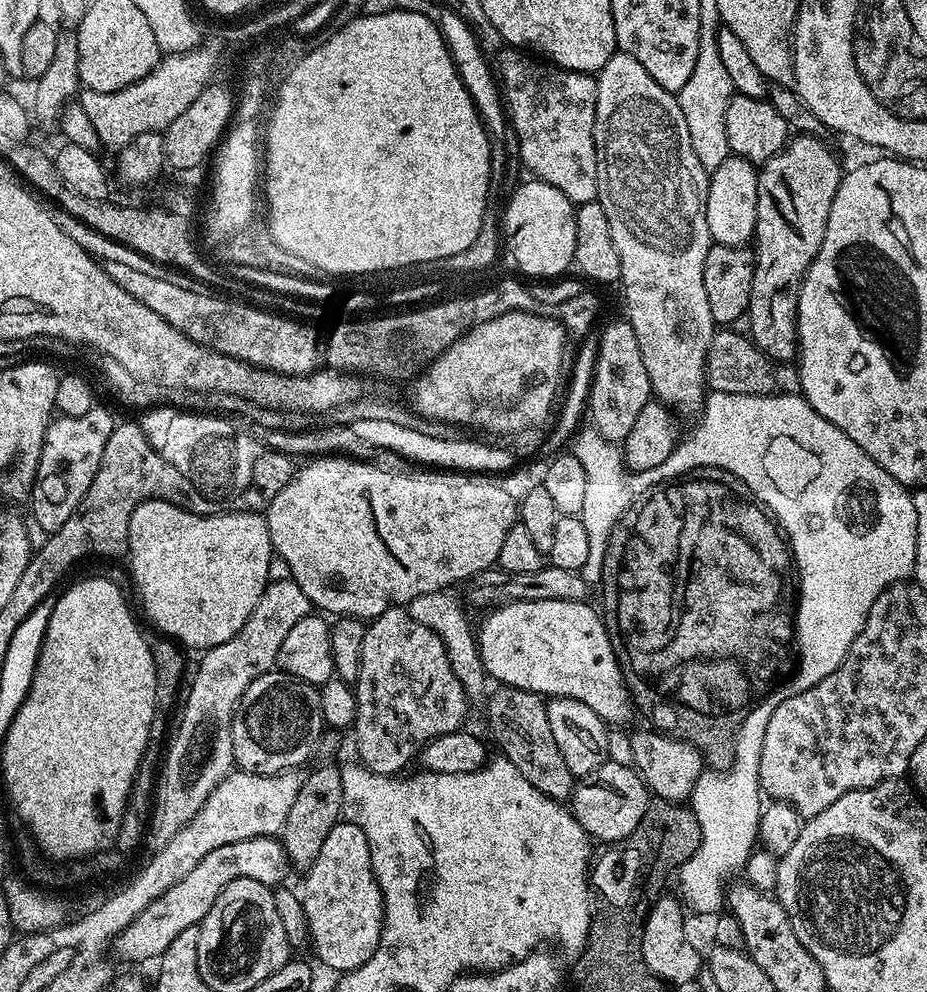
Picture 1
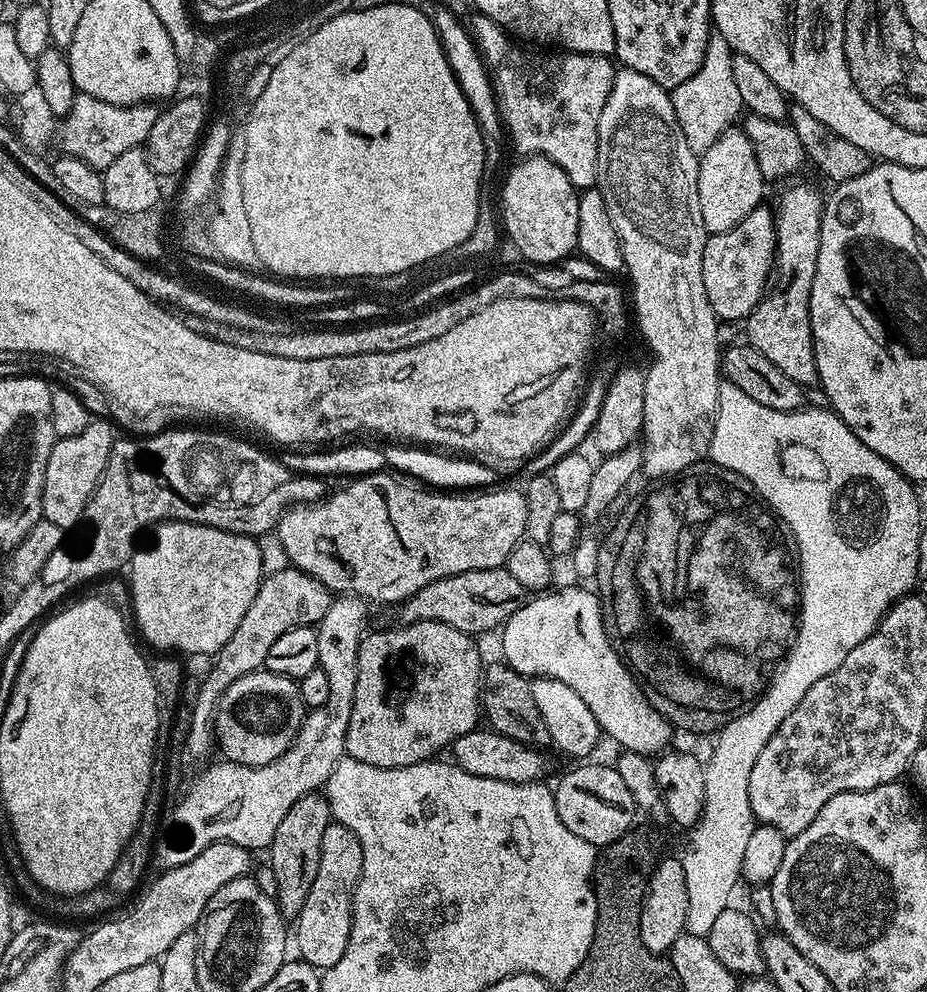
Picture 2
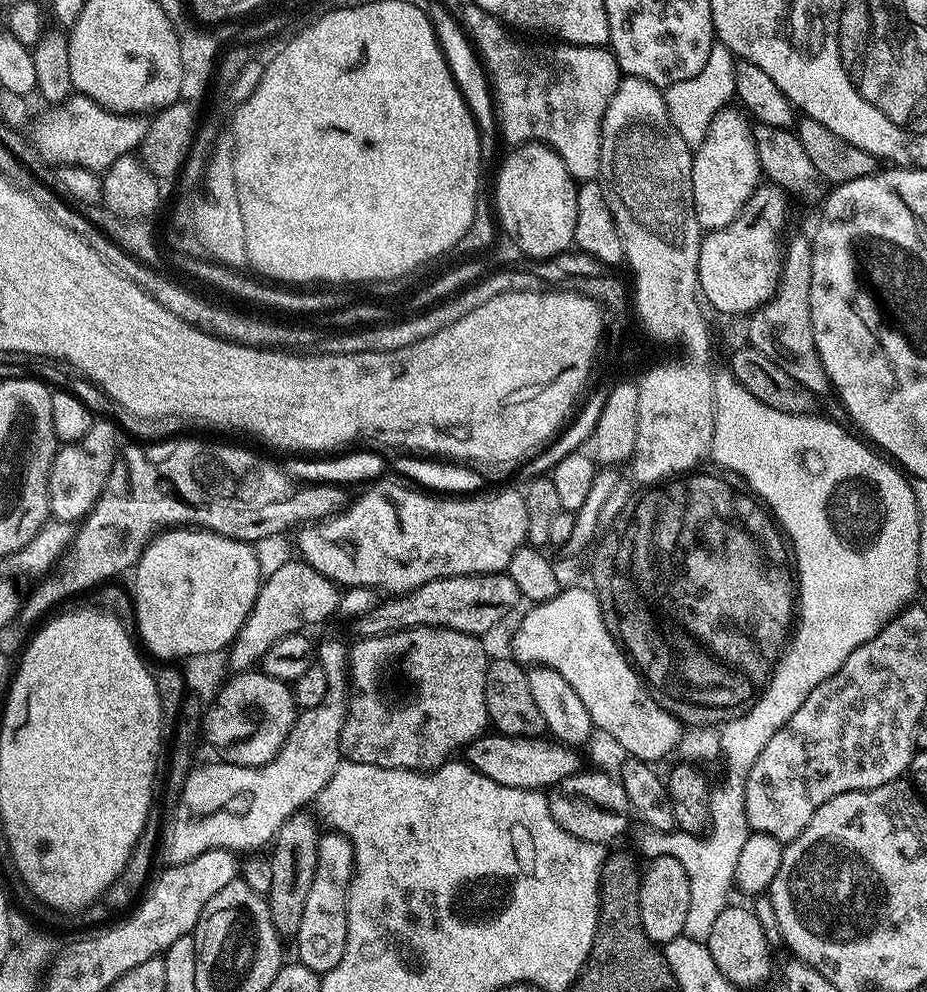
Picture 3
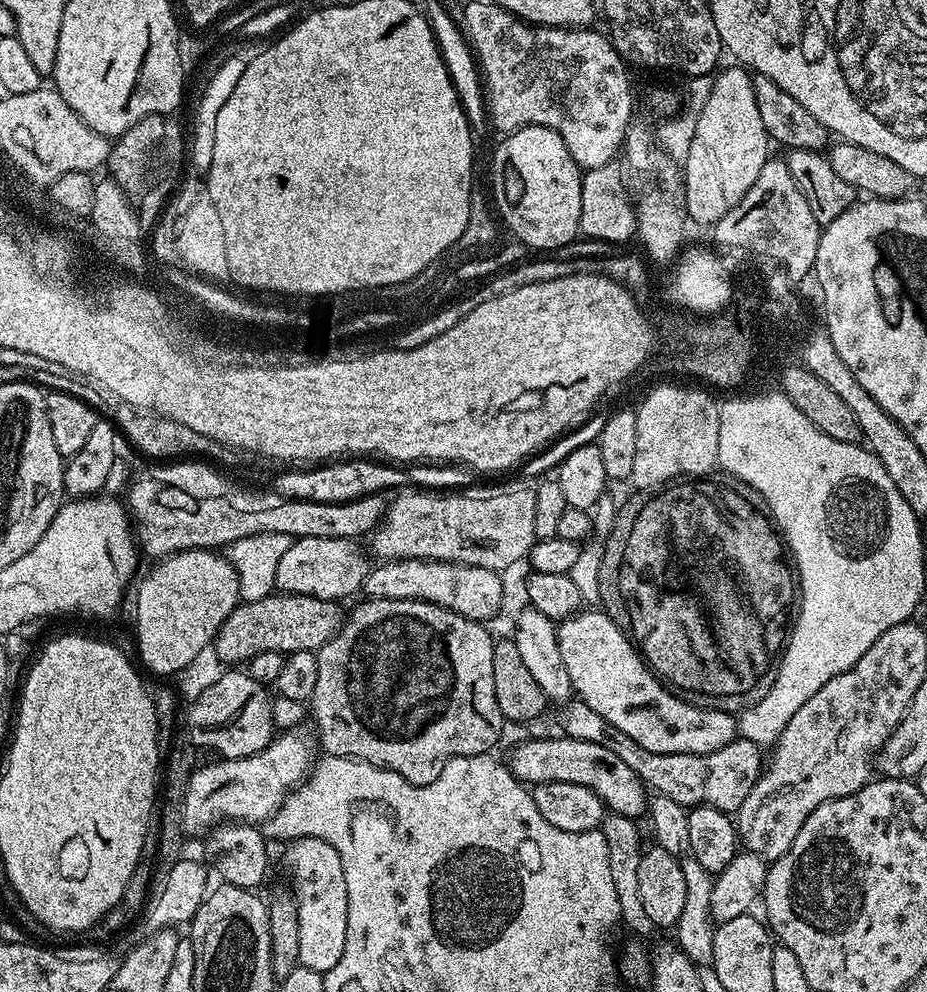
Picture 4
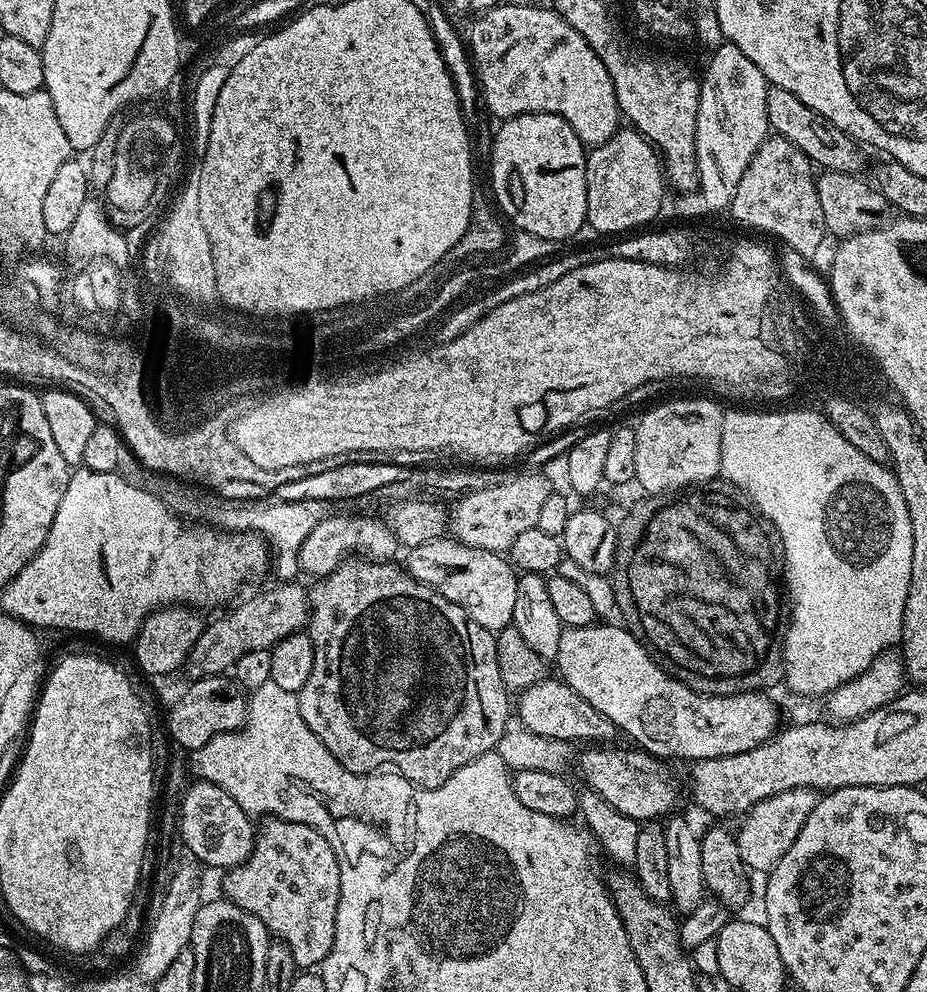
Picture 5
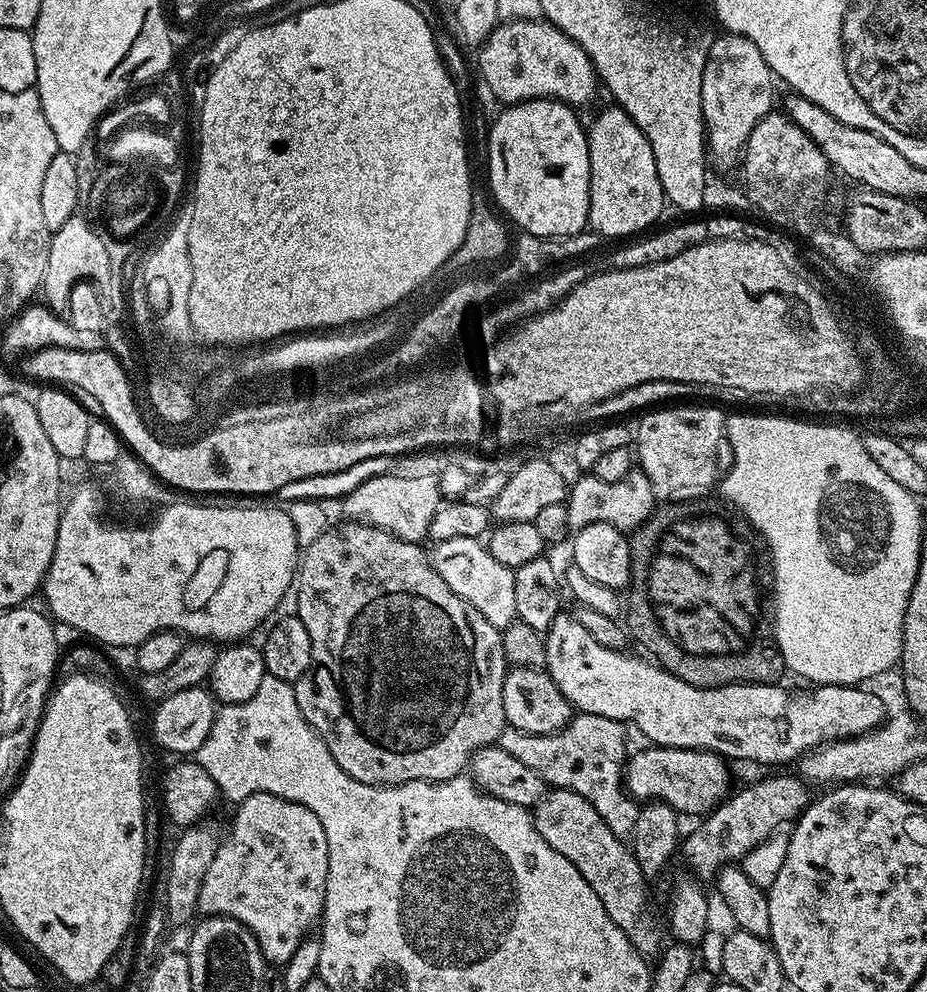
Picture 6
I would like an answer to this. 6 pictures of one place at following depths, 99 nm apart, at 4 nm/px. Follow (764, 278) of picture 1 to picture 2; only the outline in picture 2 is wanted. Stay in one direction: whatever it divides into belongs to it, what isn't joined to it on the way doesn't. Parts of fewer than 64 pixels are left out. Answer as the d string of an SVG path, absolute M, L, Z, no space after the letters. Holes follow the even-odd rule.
M792 184L781 190L780 197L774 203L776 261L772 263L770 287L746 321L747 343L770 358L782 374L794 378L794 382L801 386L815 385L818 381L808 307L814 274L818 270L820 216L823 213L824 200L810 185Z

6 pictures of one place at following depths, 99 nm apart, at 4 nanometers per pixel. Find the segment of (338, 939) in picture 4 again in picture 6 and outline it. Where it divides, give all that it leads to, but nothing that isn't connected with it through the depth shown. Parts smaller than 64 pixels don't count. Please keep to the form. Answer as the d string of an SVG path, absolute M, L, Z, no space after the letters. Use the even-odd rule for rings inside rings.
M256 792L235 808L232 829L225 840L223 837L219 841L196 906L204 916L229 916L242 922L254 934L265 961L283 966L290 962L294 950L309 935L308 927L321 919L324 910L326 830L314 810L274 794Z

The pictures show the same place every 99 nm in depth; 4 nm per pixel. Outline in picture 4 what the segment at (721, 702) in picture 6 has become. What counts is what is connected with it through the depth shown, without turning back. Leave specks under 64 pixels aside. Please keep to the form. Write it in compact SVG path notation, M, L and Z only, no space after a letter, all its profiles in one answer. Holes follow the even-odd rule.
M581 610L559 625L556 637L562 650L562 662L566 662L570 673L573 693L598 710L610 726L618 726L618 730L630 734L638 746L646 746L646 750L658 754L710 754L737 739L738 720L733 713L707 706L699 708L675 696L680 694L661 683L624 629L611 620L607 612Z

